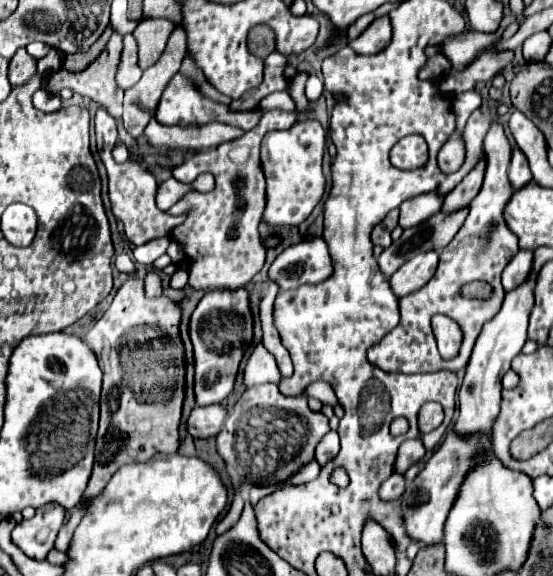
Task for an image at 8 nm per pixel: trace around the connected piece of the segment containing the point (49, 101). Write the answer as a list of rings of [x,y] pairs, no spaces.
[[[39,88],[32,97],[33,105],[43,112],[54,112],[61,108],[61,99]]]

